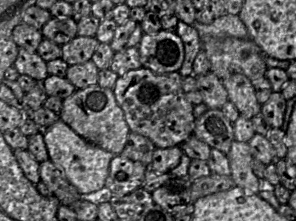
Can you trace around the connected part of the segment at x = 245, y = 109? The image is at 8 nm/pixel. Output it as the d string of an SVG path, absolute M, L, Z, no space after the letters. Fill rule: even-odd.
M232 73L221 79L228 93L228 100L237 108L240 115L252 119L261 113L251 80L243 74Z

